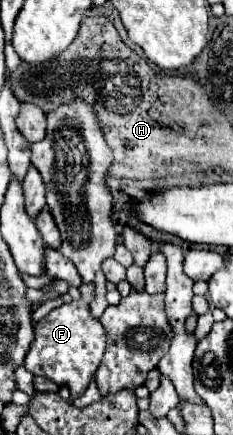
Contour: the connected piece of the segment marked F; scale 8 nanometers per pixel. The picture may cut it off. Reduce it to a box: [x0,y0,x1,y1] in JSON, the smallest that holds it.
[24,285,106,399]

